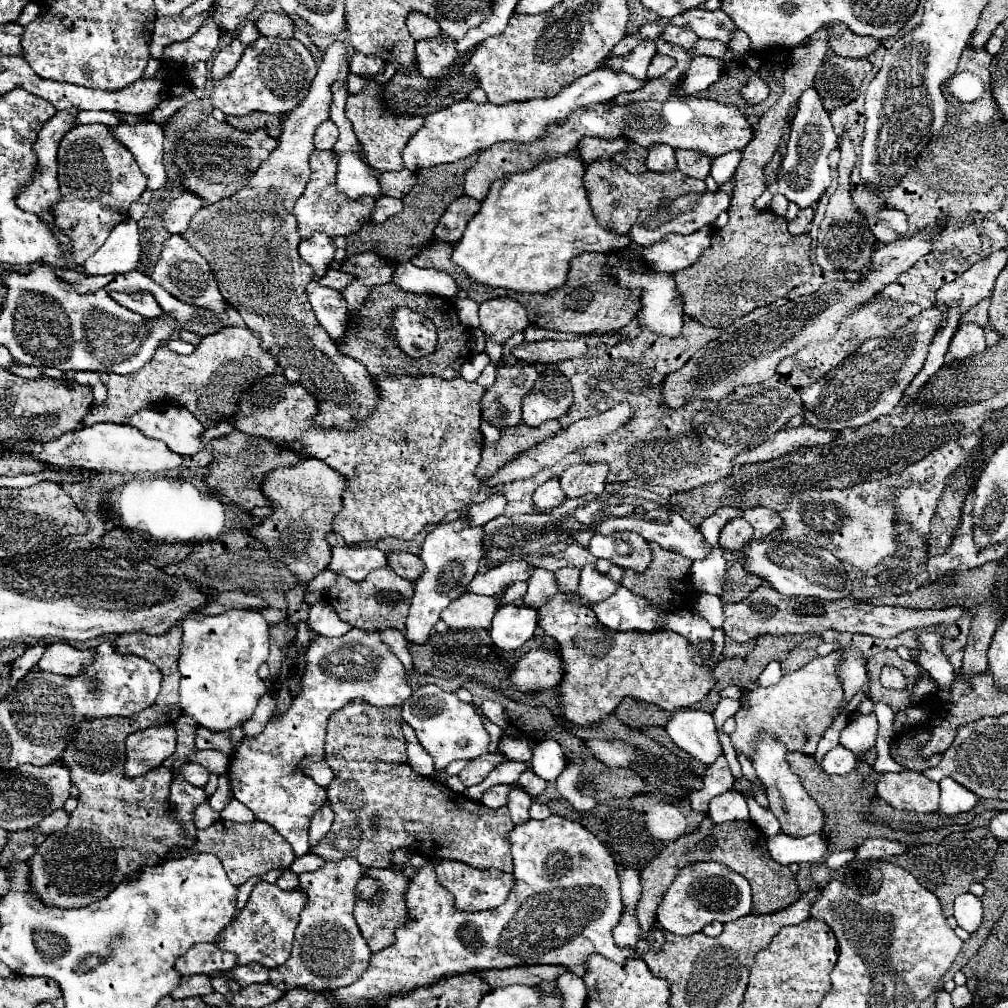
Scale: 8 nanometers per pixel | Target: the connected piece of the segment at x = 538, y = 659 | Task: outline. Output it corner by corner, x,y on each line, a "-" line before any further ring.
531,650
527,656
523,656
517,664
509,680
515,688
523,692
553,688
563,676
561,660
547,650

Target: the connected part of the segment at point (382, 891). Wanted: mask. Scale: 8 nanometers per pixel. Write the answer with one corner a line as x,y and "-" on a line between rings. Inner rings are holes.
369,868
369,878
373,878
379,884
379,890
375,892
375,896
379,896
379,902
373,902
373,898
363,900
359,898
355,904
355,920
359,924
359,930
363,934
363,938
367,940
369,948
373,952
385,950
387,946
395,944
395,930
399,926
405,926
409,914
407,914
407,904
405,904
405,894
409,888
409,878
405,876
403,870
393,870
393,868

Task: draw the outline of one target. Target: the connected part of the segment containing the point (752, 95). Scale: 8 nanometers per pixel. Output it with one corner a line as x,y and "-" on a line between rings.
751,76
749,82
741,88
741,94
747,102
751,104
757,104
757,102
763,102
769,94
769,86
759,78
759,76

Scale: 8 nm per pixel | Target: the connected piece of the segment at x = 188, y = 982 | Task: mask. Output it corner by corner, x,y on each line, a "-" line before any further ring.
195,974
195,976
183,976
179,988
175,988
175,992
171,992
173,998
189,998
189,996
205,996
211,994
213,986
209,976
205,974

